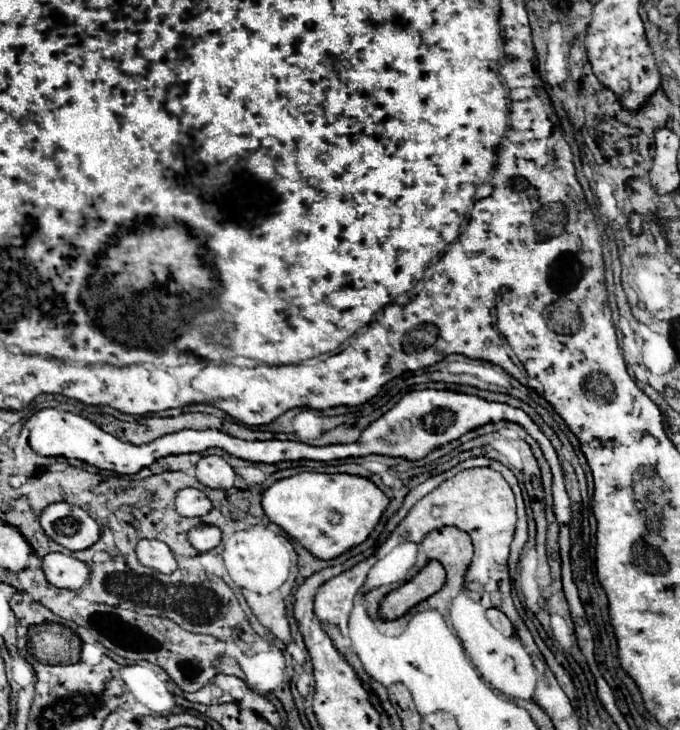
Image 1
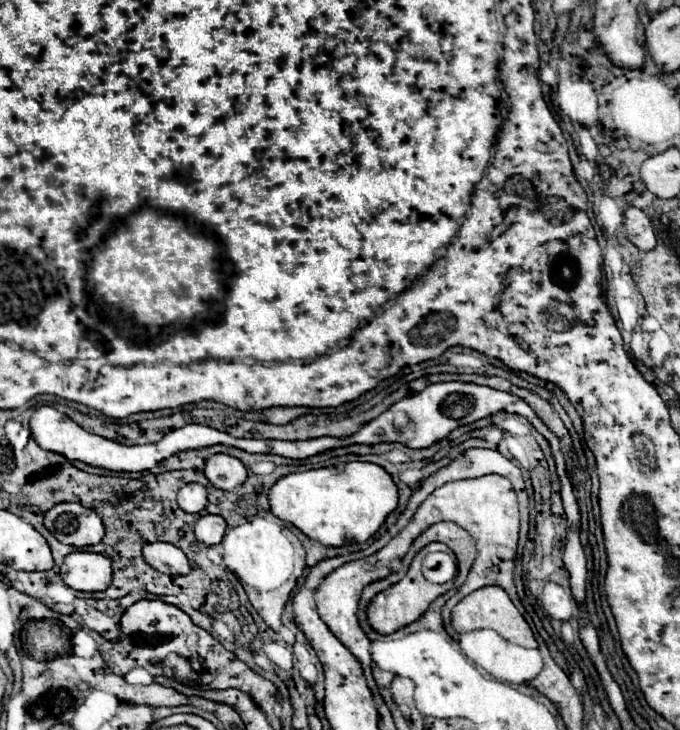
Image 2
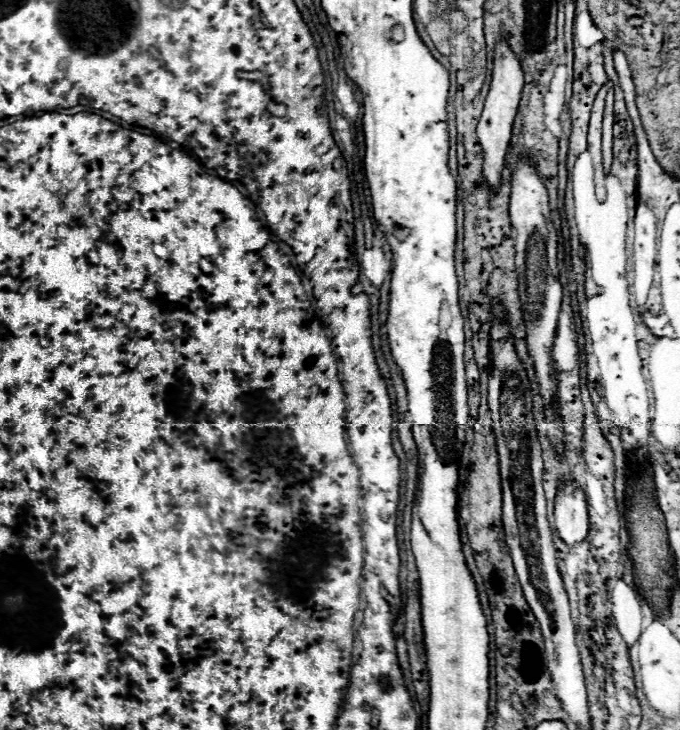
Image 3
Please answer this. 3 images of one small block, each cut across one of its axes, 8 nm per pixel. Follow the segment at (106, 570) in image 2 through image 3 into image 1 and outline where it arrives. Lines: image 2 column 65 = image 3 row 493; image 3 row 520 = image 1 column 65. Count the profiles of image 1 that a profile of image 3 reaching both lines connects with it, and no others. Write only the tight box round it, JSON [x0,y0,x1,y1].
[42,552,90,590]

